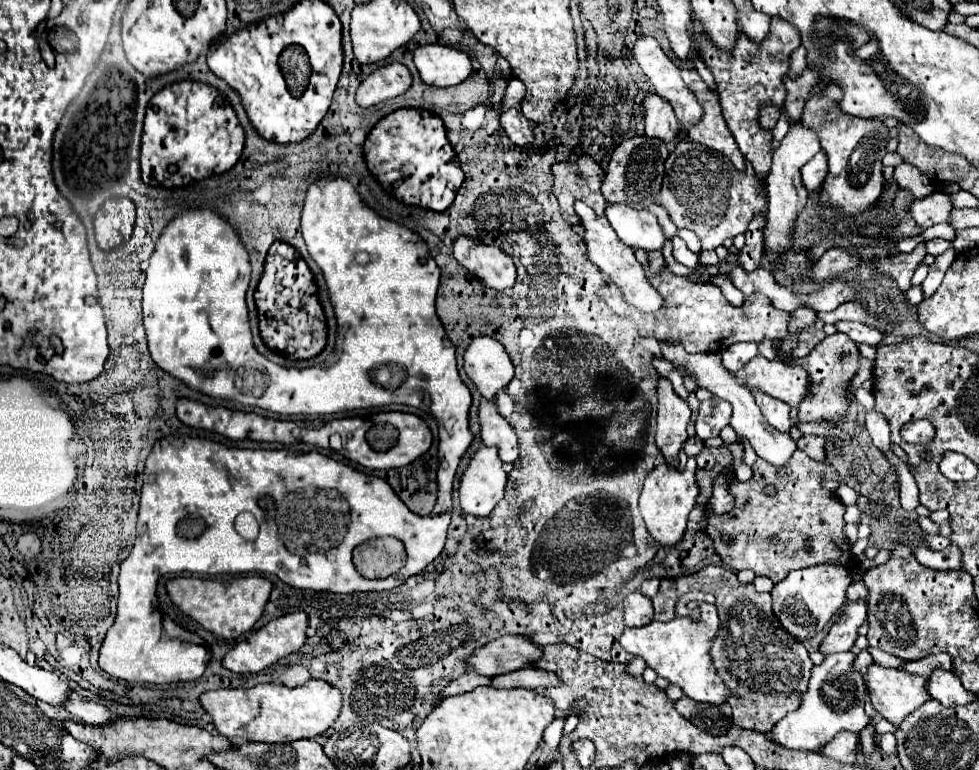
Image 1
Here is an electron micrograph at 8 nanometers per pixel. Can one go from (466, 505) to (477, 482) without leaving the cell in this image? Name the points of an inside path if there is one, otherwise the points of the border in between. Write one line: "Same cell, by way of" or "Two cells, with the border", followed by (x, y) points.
Same cell, by way of (471, 494)

